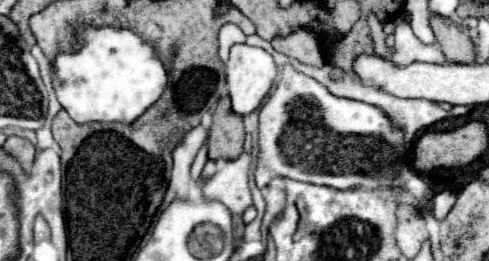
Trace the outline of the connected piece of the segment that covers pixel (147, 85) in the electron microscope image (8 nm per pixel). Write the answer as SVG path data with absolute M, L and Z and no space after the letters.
M84 28L80 32L82 48L70 54L58 54L52 70L54 88L62 108L74 118L76 122L134 122L142 116L164 92L168 74L162 62L156 58L154 48L142 38L138 38L132 30L122 28Z

